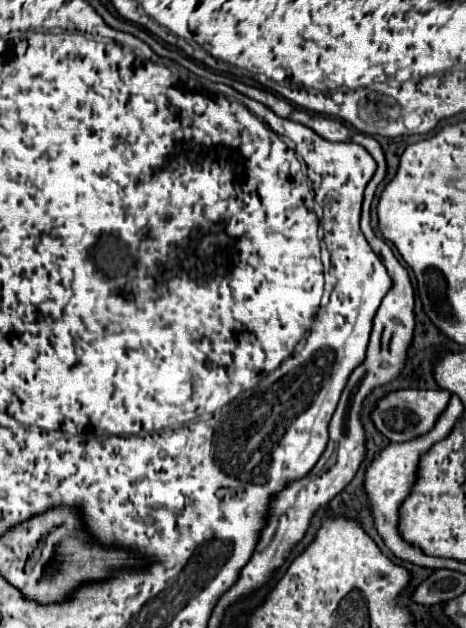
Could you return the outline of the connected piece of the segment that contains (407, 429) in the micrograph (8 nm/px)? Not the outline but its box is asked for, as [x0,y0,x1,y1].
[370,389,450,443]

